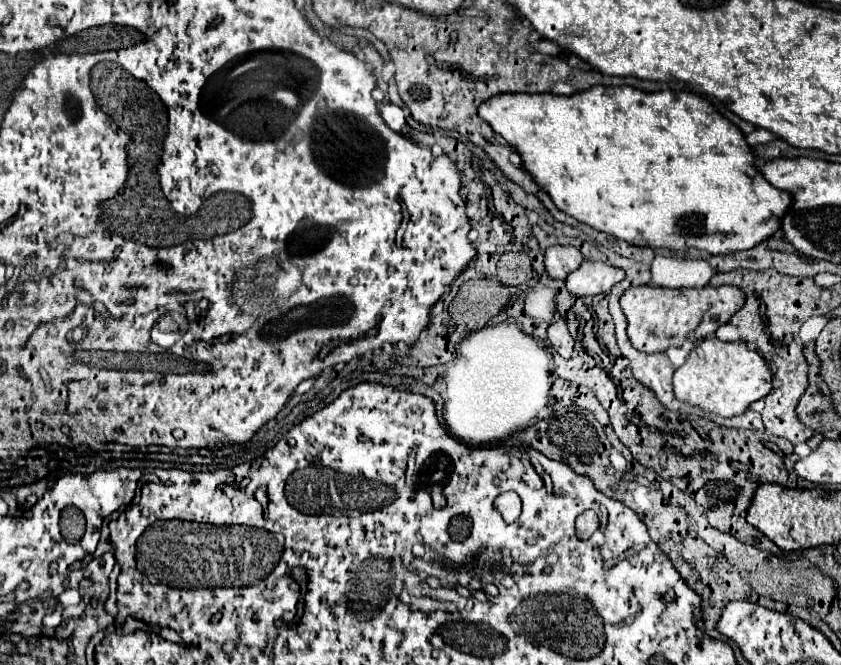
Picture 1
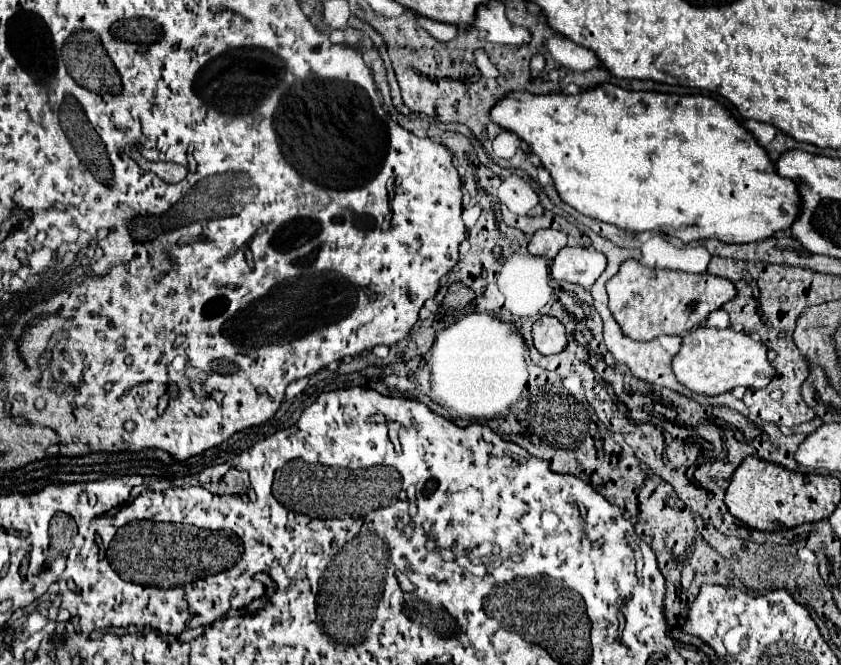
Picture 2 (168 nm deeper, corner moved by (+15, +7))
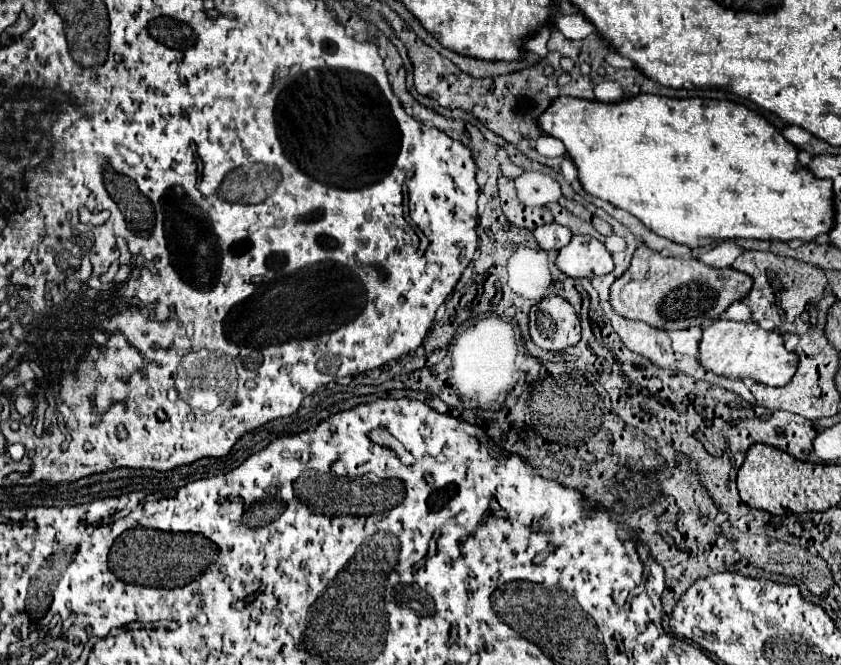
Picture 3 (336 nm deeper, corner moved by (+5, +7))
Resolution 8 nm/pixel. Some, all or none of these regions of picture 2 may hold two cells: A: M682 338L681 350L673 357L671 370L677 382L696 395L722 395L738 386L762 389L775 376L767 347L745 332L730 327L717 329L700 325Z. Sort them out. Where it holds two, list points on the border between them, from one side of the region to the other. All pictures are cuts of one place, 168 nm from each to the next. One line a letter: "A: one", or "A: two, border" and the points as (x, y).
A: one

